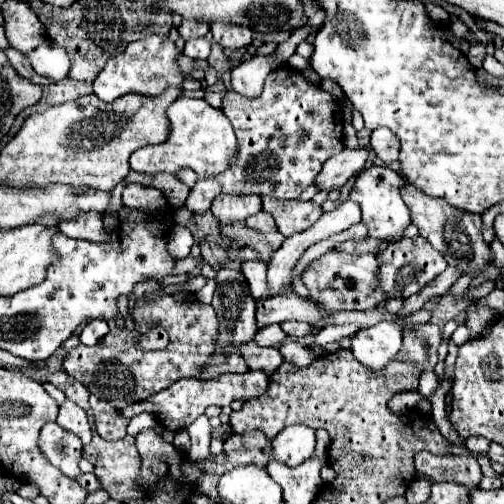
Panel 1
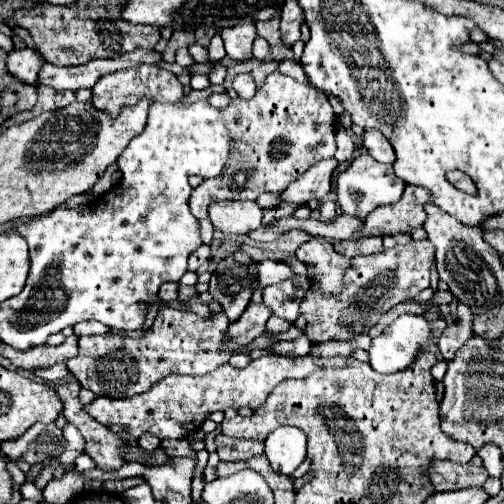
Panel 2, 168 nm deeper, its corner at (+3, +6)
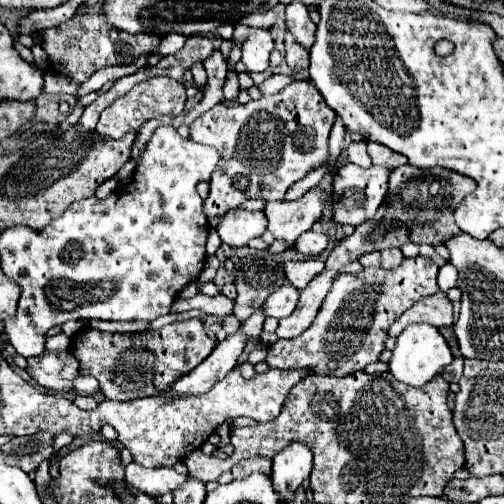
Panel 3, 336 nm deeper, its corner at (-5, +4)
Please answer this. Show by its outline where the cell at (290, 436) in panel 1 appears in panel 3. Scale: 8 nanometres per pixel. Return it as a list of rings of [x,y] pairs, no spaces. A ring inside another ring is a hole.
[[[290,442],[272,458],[272,484],[280,500],[290,500],[292,492],[310,476],[312,450],[304,442]]]

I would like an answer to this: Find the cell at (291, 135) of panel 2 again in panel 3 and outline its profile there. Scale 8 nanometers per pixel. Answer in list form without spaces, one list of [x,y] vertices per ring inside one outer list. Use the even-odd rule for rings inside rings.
[[[296,80],[282,88],[278,94],[262,96],[260,100],[250,100],[248,104],[216,104],[206,114],[196,118],[190,124],[190,138],[200,144],[210,144],[222,152],[222,160],[210,180],[210,194],[204,200],[206,218],[220,218],[228,210],[238,208],[250,198],[262,198],[266,202],[284,200],[292,184],[304,180],[312,170],[328,162],[328,136],[334,118],[336,114],[332,112],[332,108],[328,108],[328,104],[310,80]]]

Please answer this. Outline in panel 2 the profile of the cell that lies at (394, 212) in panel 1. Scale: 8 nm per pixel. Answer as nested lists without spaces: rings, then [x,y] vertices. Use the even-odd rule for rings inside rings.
[[[360,154],[336,178],[340,212],[364,220],[376,206],[384,206],[384,204],[392,204],[392,202],[400,200],[400,194],[404,192],[404,186],[406,186],[406,182],[396,178],[396,174],[392,170],[392,164],[382,164],[382,162],[376,162],[368,154]]]

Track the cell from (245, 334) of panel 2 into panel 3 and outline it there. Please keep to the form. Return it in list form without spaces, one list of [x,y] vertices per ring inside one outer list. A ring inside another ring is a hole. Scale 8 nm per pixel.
[[[242,330],[230,334],[226,340],[218,342],[212,356],[208,356],[208,360],[204,360],[204,364],[200,364],[188,376],[182,376],[180,380],[176,380],[170,388],[170,392],[182,394],[182,396],[208,392],[222,376],[226,376],[238,364],[238,358],[244,352],[244,346],[248,340],[250,340],[250,336],[244,334]]]

